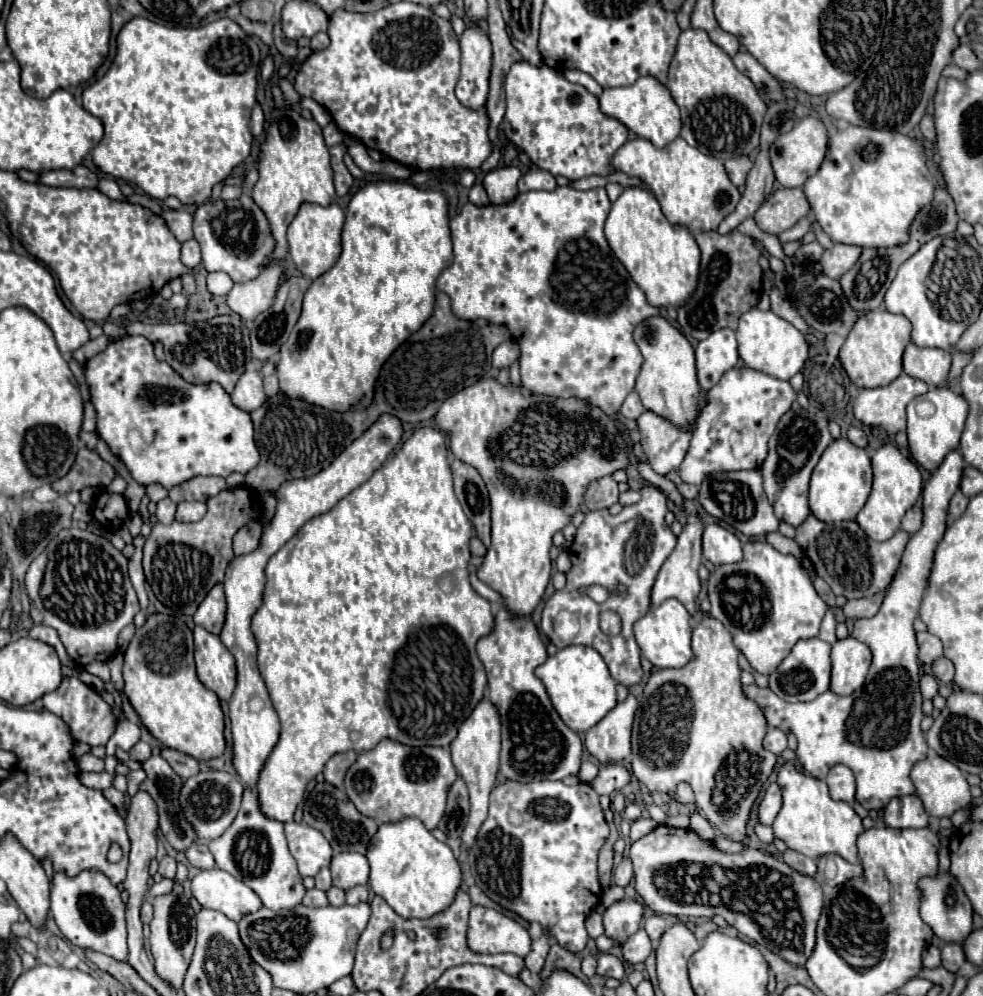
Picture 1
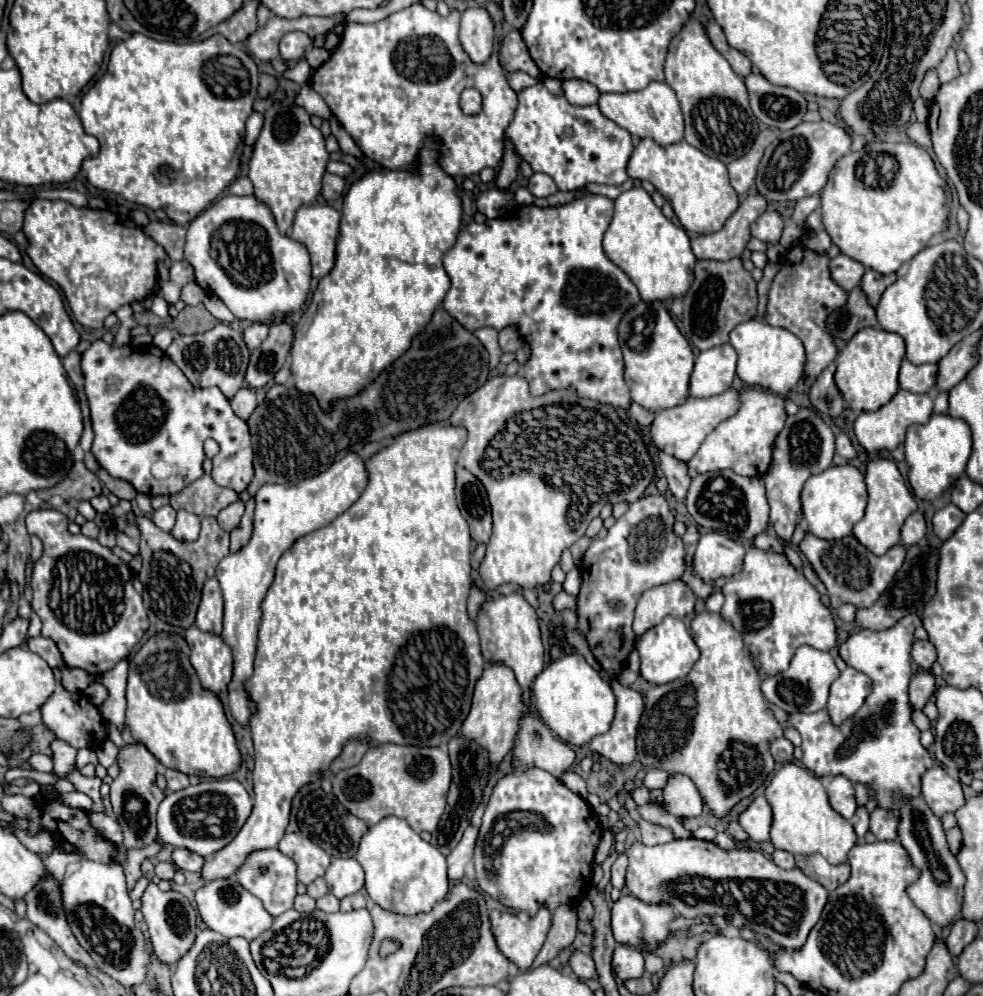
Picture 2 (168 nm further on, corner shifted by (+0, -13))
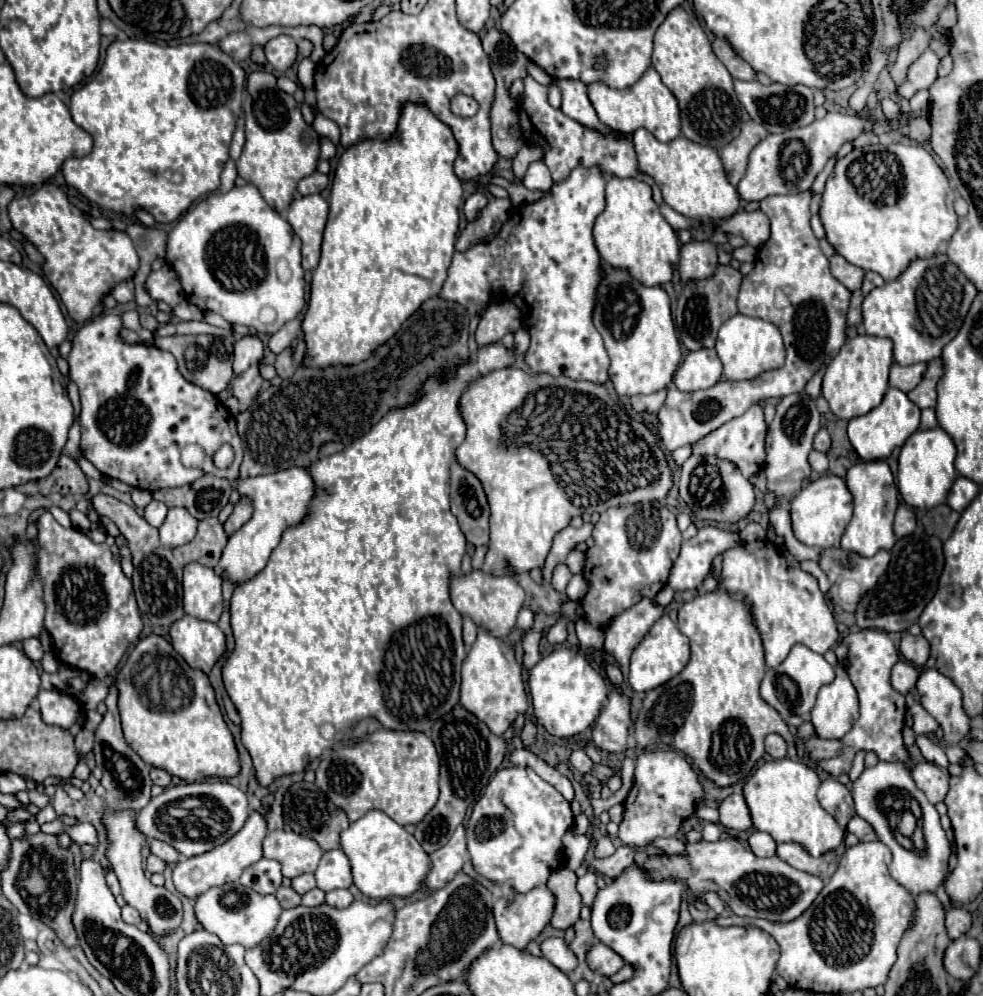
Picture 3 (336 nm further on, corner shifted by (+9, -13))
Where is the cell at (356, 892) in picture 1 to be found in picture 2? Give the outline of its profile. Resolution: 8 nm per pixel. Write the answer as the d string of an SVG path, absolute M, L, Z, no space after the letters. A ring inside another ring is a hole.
M358 892L358 894L352 894L352 896L342 898L342 906L340 906L342 912L350 912L350 910L356 910L356 908L366 908L364 894Z

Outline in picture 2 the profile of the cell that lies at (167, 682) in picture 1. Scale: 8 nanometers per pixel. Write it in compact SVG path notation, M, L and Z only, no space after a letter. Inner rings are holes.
M158 632L148 638L148 642L130 658L128 688L126 688L126 724L132 736L144 744L154 758L166 768L180 770L188 776L196 774L200 778L222 778L230 776L240 766L240 752L230 722L226 720L222 702L214 692L200 686L198 676L190 664L190 648L182 636L170 632Z

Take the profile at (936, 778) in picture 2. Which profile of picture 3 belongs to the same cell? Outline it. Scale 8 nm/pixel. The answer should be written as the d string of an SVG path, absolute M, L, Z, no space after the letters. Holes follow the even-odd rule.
M921 762L911 768L911 776L915 784L925 792L927 800L931 804L943 802L949 790L949 772L931 764L931 762Z

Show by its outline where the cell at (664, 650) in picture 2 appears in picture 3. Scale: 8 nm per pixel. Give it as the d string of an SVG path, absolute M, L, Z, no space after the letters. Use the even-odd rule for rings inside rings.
M661 616L631 656L629 684L635 692L649 692L649 690L665 684L673 676L677 676L685 668L687 662L689 662L689 638L679 632L677 623L669 616Z

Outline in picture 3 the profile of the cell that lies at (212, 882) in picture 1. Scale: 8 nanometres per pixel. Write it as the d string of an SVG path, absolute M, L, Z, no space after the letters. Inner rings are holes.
M229 882L219 888L211 888L209 892L201 894L195 902L195 914L205 930L217 934L223 944L241 944L245 948L253 948L263 938L271 936L279 922L281 912L283 908L273 894L261 896L241 886L239 882Z

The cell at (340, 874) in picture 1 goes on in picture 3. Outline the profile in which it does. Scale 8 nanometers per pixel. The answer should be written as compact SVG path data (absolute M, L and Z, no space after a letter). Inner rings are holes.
M339 848L325 852L315 870L315 878L317 878L317 888L321 888L323 892L335 888L349 888L353 884L353 878L345 852L341 852Z

